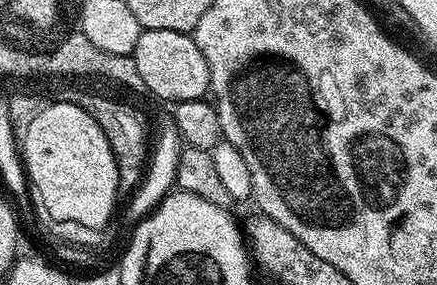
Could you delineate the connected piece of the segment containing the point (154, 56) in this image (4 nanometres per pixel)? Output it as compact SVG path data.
M142 29L139 43L135 43L132 54L141 84L157 97L168 103L202 99L210 92L209 64L203 59L203 51L193 42L192 36L166 29Z

